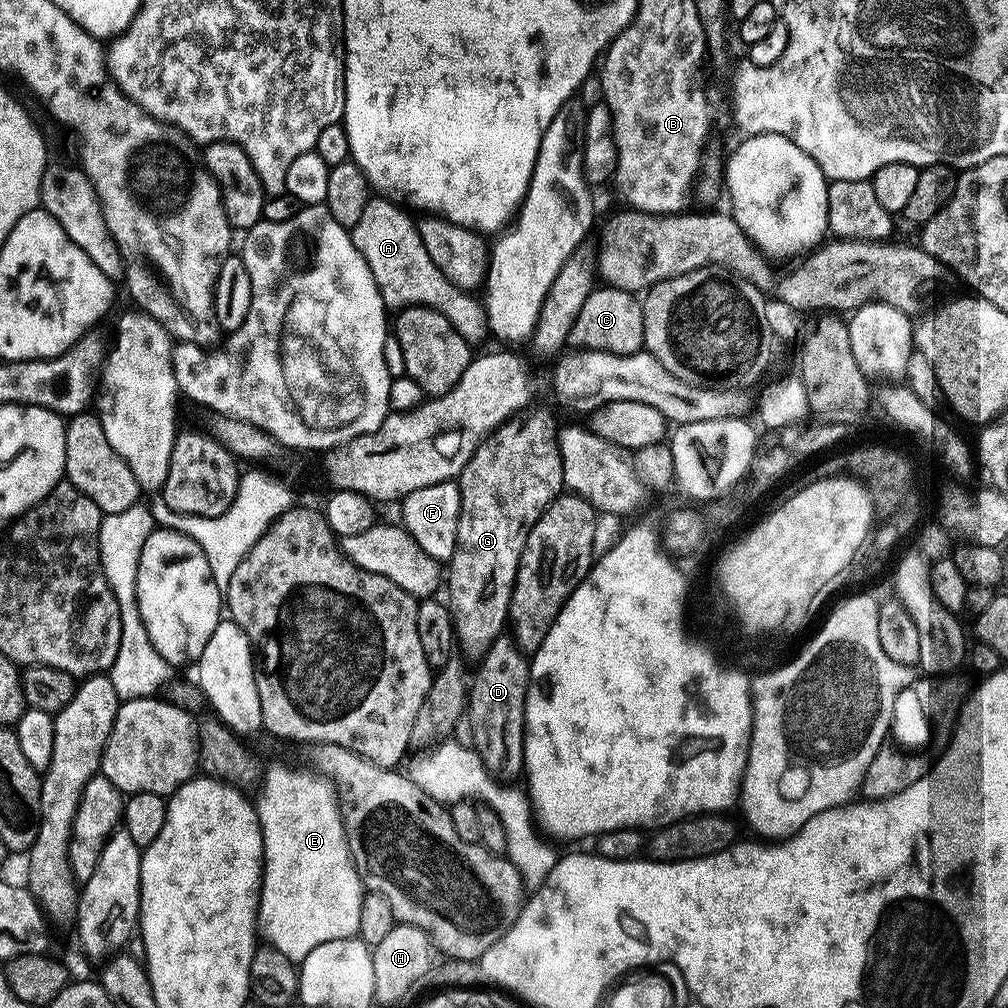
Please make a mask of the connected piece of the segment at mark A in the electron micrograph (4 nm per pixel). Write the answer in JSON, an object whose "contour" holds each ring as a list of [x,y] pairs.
{"contour":[[[388,198],[380,199],[384,200],[369,199],[366,210],[362,210],[362,218],[358,218],[358,222],[350,231],[354,246],[360,251],[362,258],[366,258],[366,266],[370,266],[370,274],[380,288],[380,297],[384,299],[385,305],[389,309],[399,310],[413,304],[423,304],[426,308],[433,308],[442,313],[454,326],[454,330],[458,330],[458,334],[462,334],[464,340],[475,342],[475,340],[482,339],[483,336],[487,337],[489,335],[488,316],[484,313],[483,303],[479,299],[475,300],[472,297],[475,295],[471,291],[451,284],[442,274],[442,270],[438,270],[438,266],[434,266],[430,254],[426,254],[426,246],[422,246],[422,238],[416,229],[416,220],[408,217],[399,208],[399,206],[401,207],[399,203]]]}

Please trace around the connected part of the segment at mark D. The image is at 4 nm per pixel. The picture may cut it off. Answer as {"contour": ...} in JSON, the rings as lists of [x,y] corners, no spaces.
{"contour":[[[501,634],[484,653],[479,661],[480,669],[474,672],[470,680],[468,706],[466,709],[466,724],[472,727],[472,740],[480,757],[484,759],[489,772],[498,778],[521,775],[524,772],[524,711],[530,683],[530,660],[521,652],[519,645],[511,635]]]}

